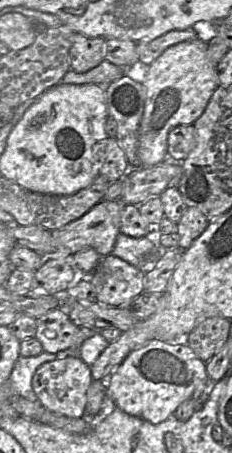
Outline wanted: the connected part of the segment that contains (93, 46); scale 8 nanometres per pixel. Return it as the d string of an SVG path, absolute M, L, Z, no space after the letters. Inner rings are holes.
M74 33L70 48L70 69L84 73L99 65L106 56L106 39Z

